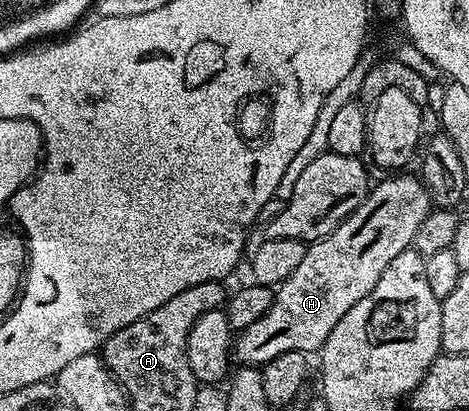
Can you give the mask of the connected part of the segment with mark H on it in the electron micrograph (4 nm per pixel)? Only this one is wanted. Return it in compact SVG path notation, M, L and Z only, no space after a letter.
M394 174L391 180L382 180L371 187L368 195L362 199L361 206L355 210L351 216L344 222L340 222L340 226L336 226L336 230L328 236L322 237L320 240L313 241L307 247L304 258L300 261L300 266L296 266L296 270L292 270L292 274L283 284L277 285L274 292L274 301L268 310L266 316L261 316L256 322L252 322L252 326L241 329L237 333L236 339L232 344L232 356L239 365L255 365L261 366L272 362L272 358L280 358L280 354L288 354L289 352L305 352L307 354L317 353L322 347L322 343L328 338L328 334L332 334L332 330L336 326L336 322L340 322L340 318L344 318L344 314L348 314L348 310L352 310L352 306L356 306L356 302L360 302L360 298L364 298L372 290L372 286L376 286L376 282L380 282L380 274L384 274L384 270L388 270L388 262L392 262L392 258L396 258L396 254L407 251L413 245L416 230L420 230L420 222L424 222L424 218L430 215L432 211L432 201L429 192L426 191L425 184L417 175L402 176L406 174Z

